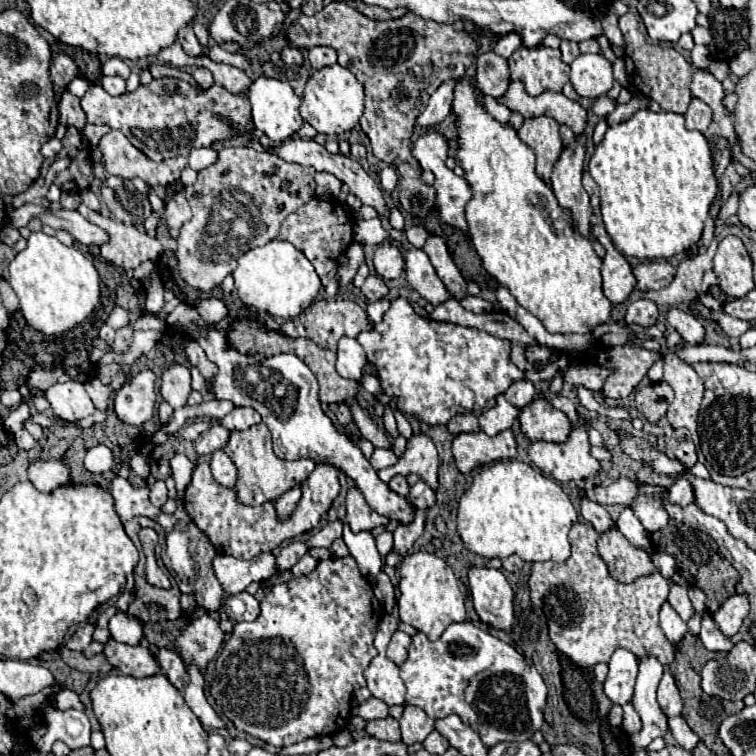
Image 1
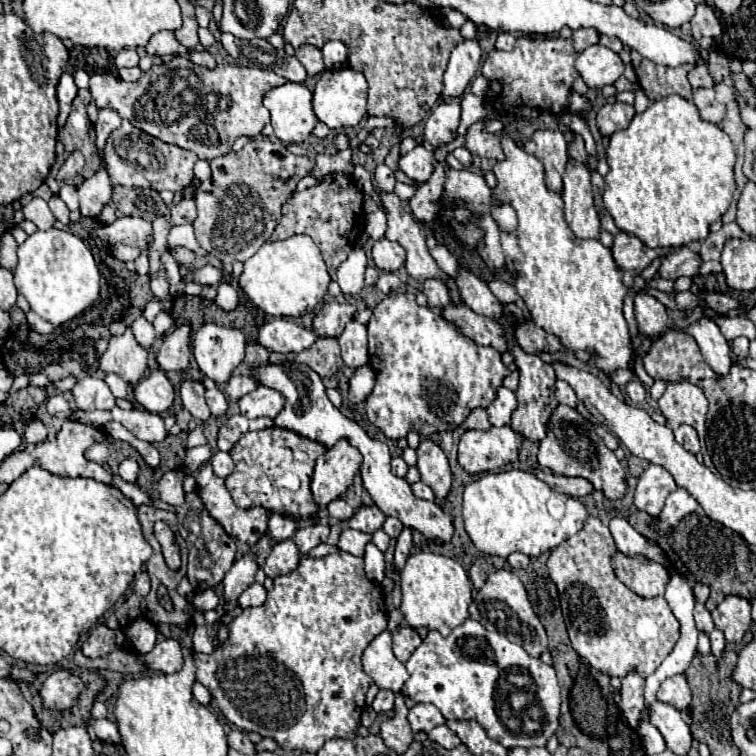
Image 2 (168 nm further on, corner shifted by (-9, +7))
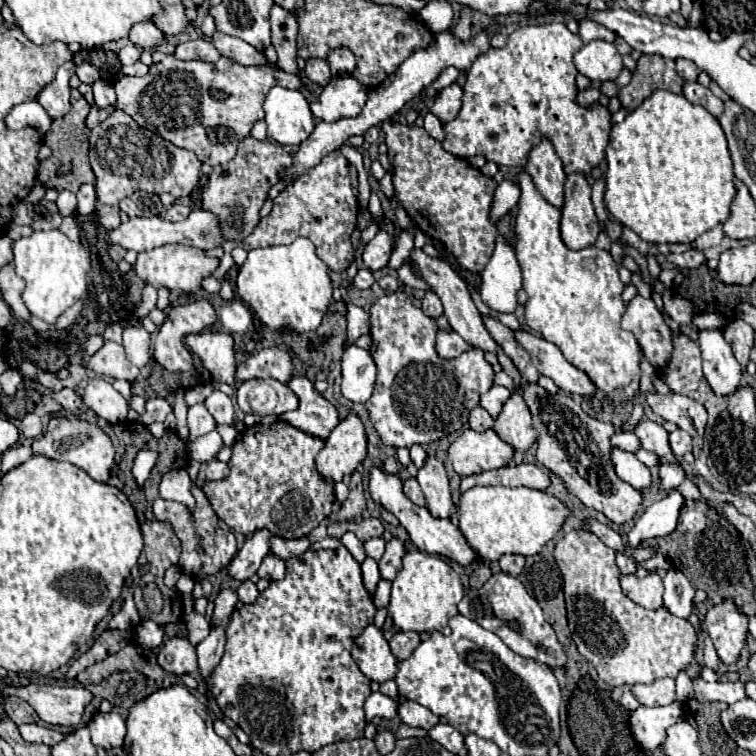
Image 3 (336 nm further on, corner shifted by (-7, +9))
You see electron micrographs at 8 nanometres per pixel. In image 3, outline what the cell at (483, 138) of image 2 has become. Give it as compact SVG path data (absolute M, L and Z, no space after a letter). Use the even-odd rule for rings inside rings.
M550 22L550 24L536 24L536 26L522 26L516 28L508 36L508 44L504 48L488 48L480 54L464 84L464 98L462 108L456 120L444 124L446 138L442 148L458 158L470 156L484 156L488 162L496 162L508 168L524 168L528 152L536 146L542 138L548 138L556 154L560 156L566 174L570 172L584 172L588 174L602 158L604 150L610 144L610 128L612 128L612 114L606 106L594 104L590 108L582 108L576 104L576 74L572 56L582 48L582 42L576 34L572 34L564 22Z

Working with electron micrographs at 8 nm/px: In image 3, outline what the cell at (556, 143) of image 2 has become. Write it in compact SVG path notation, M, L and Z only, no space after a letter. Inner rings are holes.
M544 138L540 144L536 144L528 154L526 172L530 172L536 188L540 194L556 208L564 204L564 180L566 172L562 168L562 160L558 158L552 142Z

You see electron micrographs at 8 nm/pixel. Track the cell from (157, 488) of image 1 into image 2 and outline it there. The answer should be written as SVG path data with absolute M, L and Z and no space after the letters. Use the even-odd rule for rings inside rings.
M182 470L166 472L158 482L160 500L166 504L184 504L184 488L182 488L184 478L186 478L186 472Z

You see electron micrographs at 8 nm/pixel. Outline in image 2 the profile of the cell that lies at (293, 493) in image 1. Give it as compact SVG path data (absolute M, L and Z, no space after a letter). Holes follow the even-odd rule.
M272 514L268 518L268 538L272 544L278 544L278 542L284 542L288 540L294 530L298 526L298 520L290 518L290 516L282 516L282 514Z

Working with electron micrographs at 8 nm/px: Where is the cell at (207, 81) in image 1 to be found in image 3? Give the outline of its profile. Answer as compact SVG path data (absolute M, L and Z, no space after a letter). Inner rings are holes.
M196 38L196 40L188 40L184 44L178 44L174 56L178 60L204 60L204 62L220 60L220 52L206 38Z

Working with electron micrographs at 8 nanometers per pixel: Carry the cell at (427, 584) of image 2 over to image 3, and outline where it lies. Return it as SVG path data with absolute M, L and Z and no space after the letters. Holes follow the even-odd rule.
M408 552L402 558L402 570L392 582L392 596L388 612L398 630L414 632L444 632L448 620L458 614L458 602L464 598L460 576L452 570L450 562L426 552Z

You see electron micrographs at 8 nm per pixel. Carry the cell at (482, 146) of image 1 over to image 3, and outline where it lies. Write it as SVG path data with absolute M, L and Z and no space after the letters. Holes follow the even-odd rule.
M522 170L514 174L514 184L520 186L522 196L518 200L518 210L514 218L514 236L516 236L516 254L522 266L524 290L528 294L526 302L526 326L534 332L540 332L546 340L556 344L564 358L576 368L584 370L598 390L606 394L606 398L614 404L630 400L638 392L640 380L640 346L634 334L622 328L622 316L626 312L622 302L624 284L618 278L618 264L610 256L608 250L600 250L594 244L582 250L570 250L560 236L560 218L562 212L544 200L544 196L534 186L532 176Z

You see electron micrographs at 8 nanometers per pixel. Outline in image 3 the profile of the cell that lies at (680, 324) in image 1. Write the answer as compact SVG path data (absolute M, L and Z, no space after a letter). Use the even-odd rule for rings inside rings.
M700 330L698 344L702 350L704 376L712 390L720 396L732 394L742 380L742 370L732 356L730 344L724 340L722 330Z

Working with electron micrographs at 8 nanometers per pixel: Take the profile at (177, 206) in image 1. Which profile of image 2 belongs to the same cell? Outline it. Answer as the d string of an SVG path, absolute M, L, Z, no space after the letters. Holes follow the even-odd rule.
M182 198L178 204L172 206L170 210L170 224L192 224L196 218L196 204L192 198Z

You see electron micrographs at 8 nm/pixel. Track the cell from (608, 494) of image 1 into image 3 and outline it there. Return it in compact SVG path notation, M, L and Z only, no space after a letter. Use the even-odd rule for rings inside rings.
M516 464L516 466L504 466L498 470L488 470L482 474L472 474L462 478L460 490L468 490L474 486L528 486L536 490L546 490L550 486L550 476L538 468L536 464Z

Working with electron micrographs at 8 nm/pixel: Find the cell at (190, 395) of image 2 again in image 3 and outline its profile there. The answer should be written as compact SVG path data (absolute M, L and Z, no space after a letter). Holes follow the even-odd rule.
M200 402L200 404L194 404L188 410L188 426L190 426L190 440L196 440L198 436L204 436L210 430L214 430L216 428L216 420L212 420L210 412Z

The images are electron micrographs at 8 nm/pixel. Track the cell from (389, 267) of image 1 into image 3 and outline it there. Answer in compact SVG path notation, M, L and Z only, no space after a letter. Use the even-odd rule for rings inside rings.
M380 230L364 248L362 252L362 262L370 268L370 270L382 270L386 268L390 256L392 256L392 238L388 236L386 230Z

